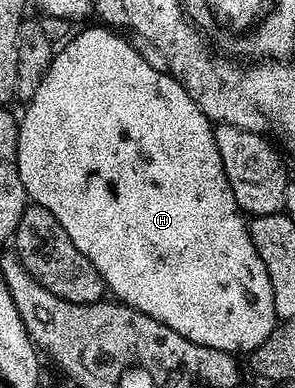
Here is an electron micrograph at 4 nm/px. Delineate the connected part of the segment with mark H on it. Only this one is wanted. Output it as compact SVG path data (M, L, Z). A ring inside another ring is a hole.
M84 28L75 33L63 45L64 48L55 53L50 62L50 66L46 70L46 74L42 78L42 86L38 86L38 90L34 94L34 98L27 101L24 117L21 115L18 120L16 130L16 161L18 162L18 174L22 178L22 186L24 187L25 197L31 203L42 206L46 210L50 210L50 214L54 214L54 218L58 218L58 222L62 226L62 230L66 230L66 234L70 234L70 242L74 242L74 246L78 246L78 250L82 250L86 254L86 258L90 258L90 262L98 270L98 274L102 274L107 291L112 292L117 301L126 304L128 307L138 310L142 314L146 314L150 318L154 318L158 322L162 322L166 326L170 326L170 330L174 330L178 334L182 334L182 338L190 338L190 342L201 344L207 348L214 350L222 350L223 352L231 352L233 354L251 354L255 352L258 346L262 346L262 342L266 342L266 338L270 338L270 334L277 326L276 311L274 310L274 294L270 286L270 278L266 274L266 266L262 266L262 258L258 258L258 250L254 250L254 242L248 233L248 220L245 213L240 211L238 202L234 198L234 190L230 186L230 182L226 178L226 170L222 166L222 154L218 154L218 142L216 141L216 128L213 121L209 120L208 115L198 107L194 102L194 98L190 98L190 94L184 87L177 82L176 77L167 71L159 72L154 70L154 66L150 66L150 62L146 62L146 58L142 58L142 54L132 44L131 39L126 35L119 36L116 32L111 32L108 28Z

